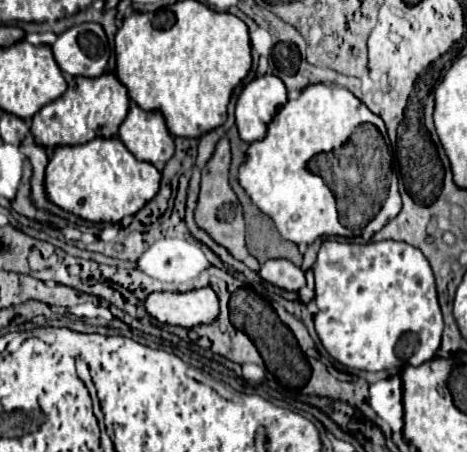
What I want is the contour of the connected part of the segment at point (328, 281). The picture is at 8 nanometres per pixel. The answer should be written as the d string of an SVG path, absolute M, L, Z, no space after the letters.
M328 239L320 247L314 265L314 277L316 277L316 305L320 309L314 317L316 333L326 351L342 365L352 369L384 371L384 369L404 369L406 365L416 367L436 357L444 321L438 305L432 269L420 249L398 241L356 245L350 241Z

